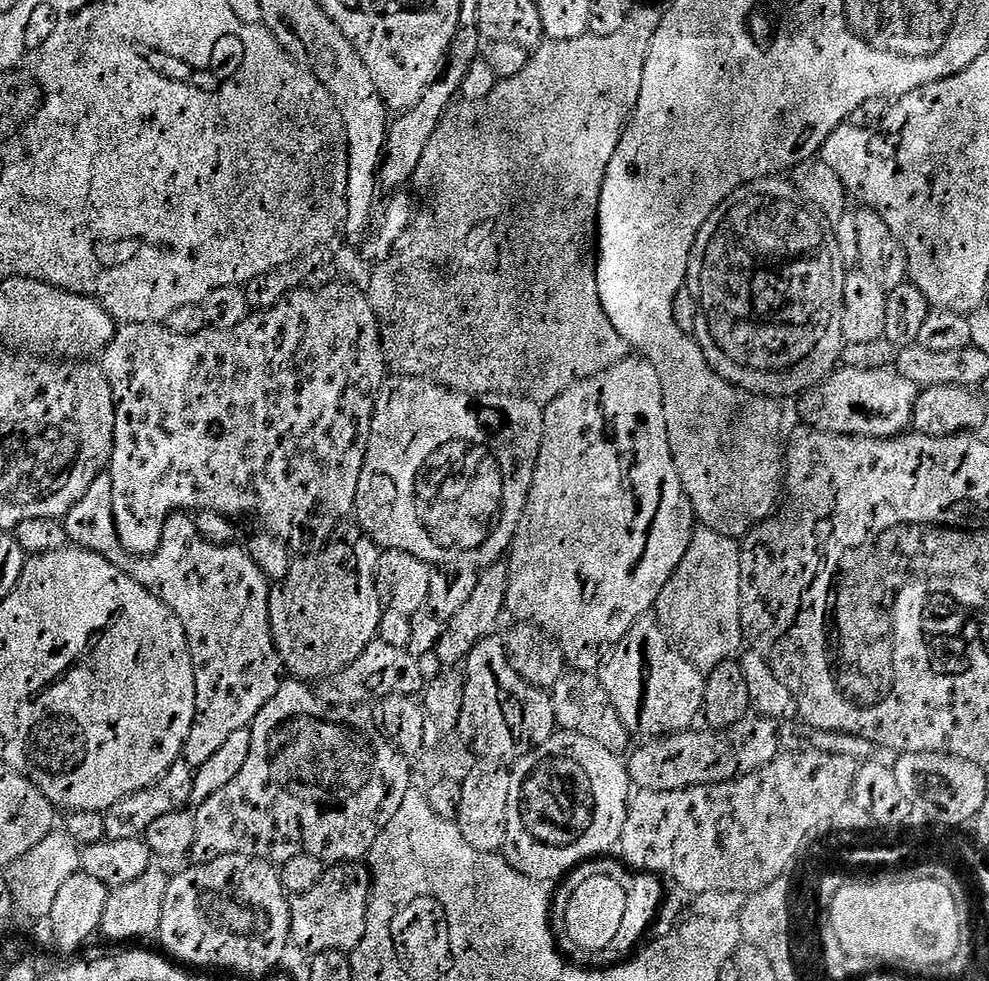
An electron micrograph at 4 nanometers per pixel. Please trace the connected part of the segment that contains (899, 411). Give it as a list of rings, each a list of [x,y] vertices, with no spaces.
[[[888,366],[870,370],[841,367],[839,371],[825,384],[817,383],[799,397],[800,412],[808,423],[805,425],[811,426],[818,432],[831,432],[838,436],[866,436],[870,440],[890,440],[909,431],[918,395],[918,389],[909,380],[902,378]]]

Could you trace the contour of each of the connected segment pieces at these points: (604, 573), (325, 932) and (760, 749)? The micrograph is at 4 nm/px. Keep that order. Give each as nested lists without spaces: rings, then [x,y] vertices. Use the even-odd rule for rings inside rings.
[[[629,358],[627,360],[619,360],[614,366],[610,366],[606,370],[602,370],[598,374],[594,374],[590,378],[586,378],[582,382],[578,382],[574,386],[570,386],[564,391],[558,398],[554,398],[547,404],[542,412],[542,424],[544,420],[544,437],[540,440],[540,453],[536,456],[536,468],[531,469],[532,474],[532,484],[529,486],[529,496],[527,511],[524,514],[523,523],[520,524],[516,536],[513,538],[512,547],[506,556],[506,561],[508,564],[508,589],[505,592],[505,598],[502,601],[503,607],[508,608],[517,616],[520,620],[525,620],[528,624],[533,624],[536,628],[541,628],[544,632],[549,632],[556,641],[554,641],[555,647],[558,649],[559,655],[563,657],[565,661],[568,660],[573,664],[575,671],[580,674],[592,674],[599,669],[602,663],[602,653],[615,641],[617,638],[624,635],[633,624],[637,623],[641,619],[640,616],[643,612],[651,613],[653,611],[656,599],[660,593],[660,589],[663,588],[664,584],[672,577],[672,571],[680,565],[680,560],[684,556],[684,551],[688,549],[689,537],[687,535],[683,536],[680,533],[680,528],[676,523],[680,520],[680,512],[676,508],[664,508],[664,488],[660,484],[639,484],[636,481],[636,472],[640,476],[648,476],[652,472],[652,468],[648,464],[640,464],[636,468],[636,459],[639,458],[640,452],[644,452],[648,448],[648,411],[653,411],[654,401],[657,399],[658,392],[654,385],[657,383],[656,374],[652,369],[651,364],[643,358]]]
[[[345,862],[329,867],[313,888],[291,901],[291,943],[305,948],[308,954],[356,949],[366,930],[369,895],[370,872],[363,863]]]
[[[772,718],[755,719],[741,719],[723,730],[689,730],[677,732],[674,736],[649,739],[641,743],[644,745],[636,753],[633,751],[627,757],[628,776],[640,787],[639,791],[645,793],[677,792],[694,786],[725,784],[753,775],[767,768],[781,751],[777,721]]]

